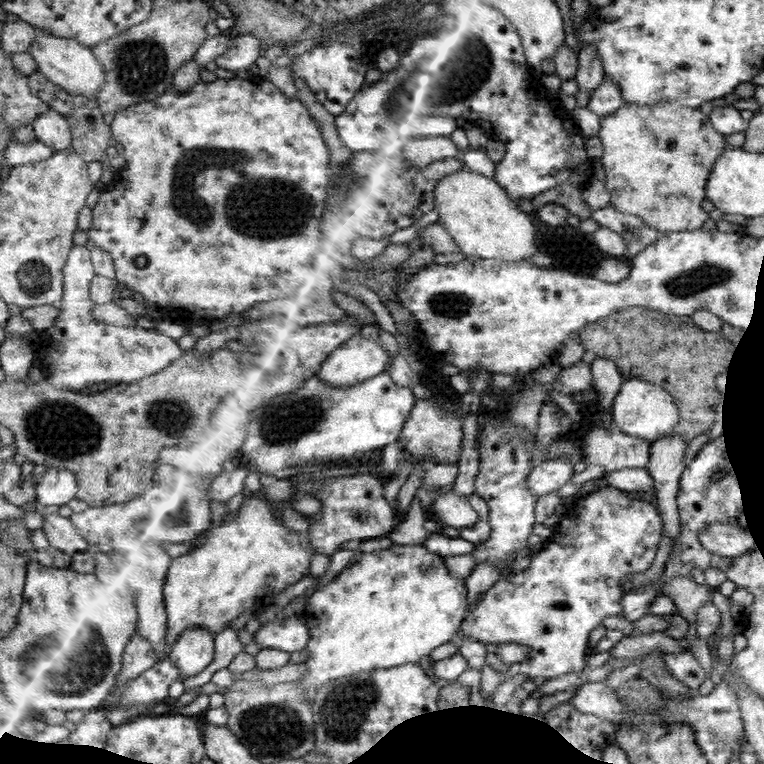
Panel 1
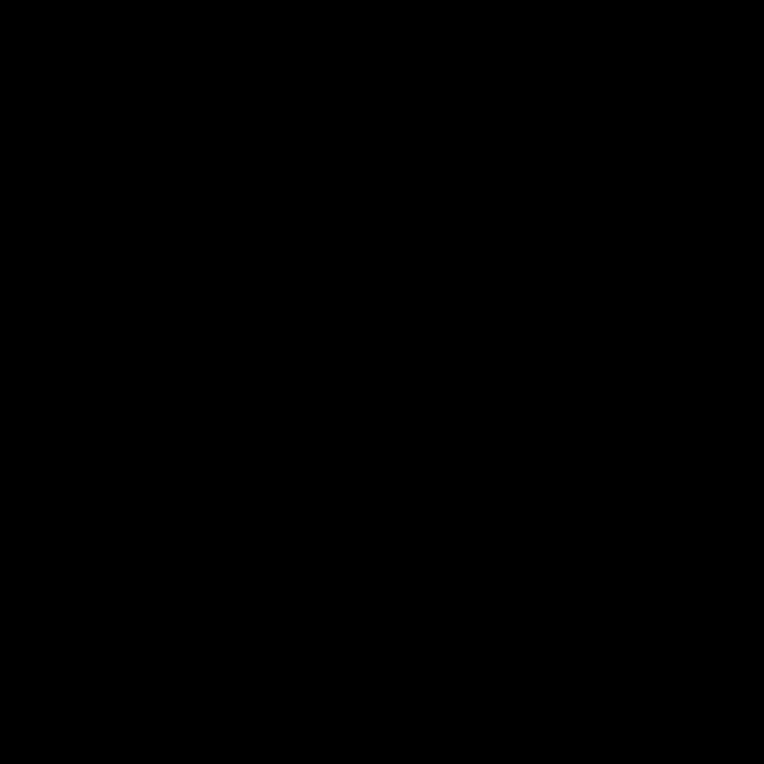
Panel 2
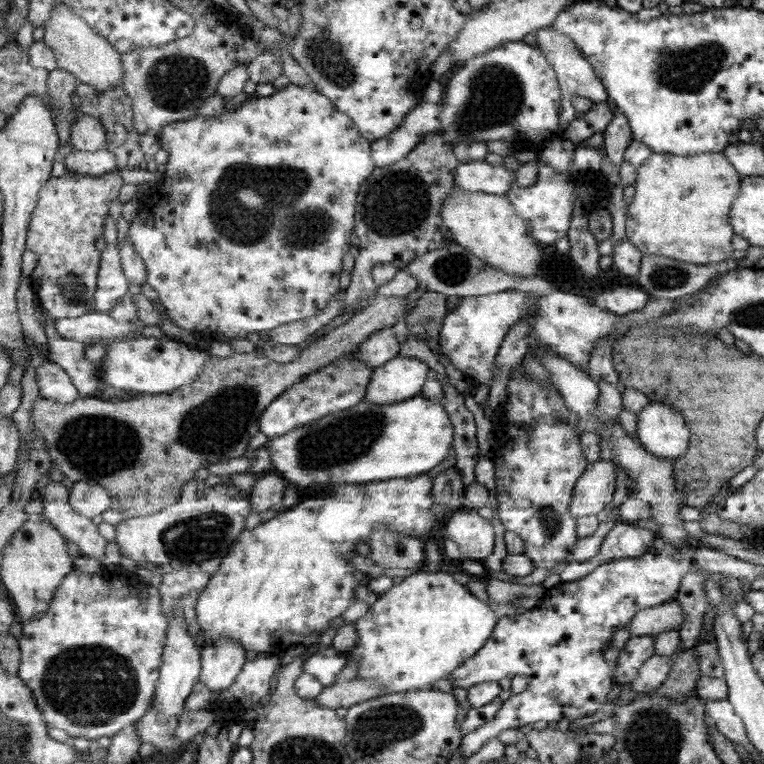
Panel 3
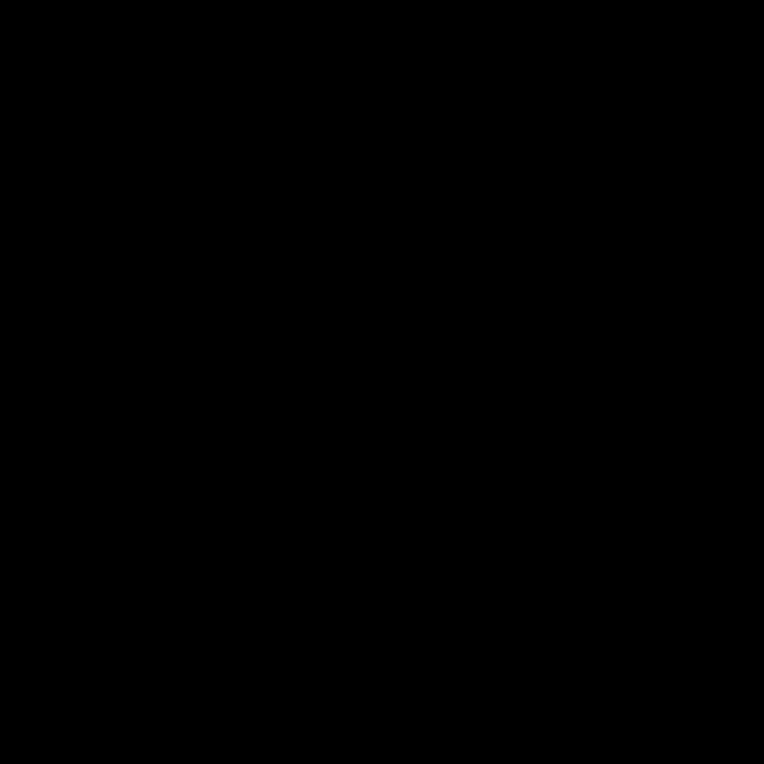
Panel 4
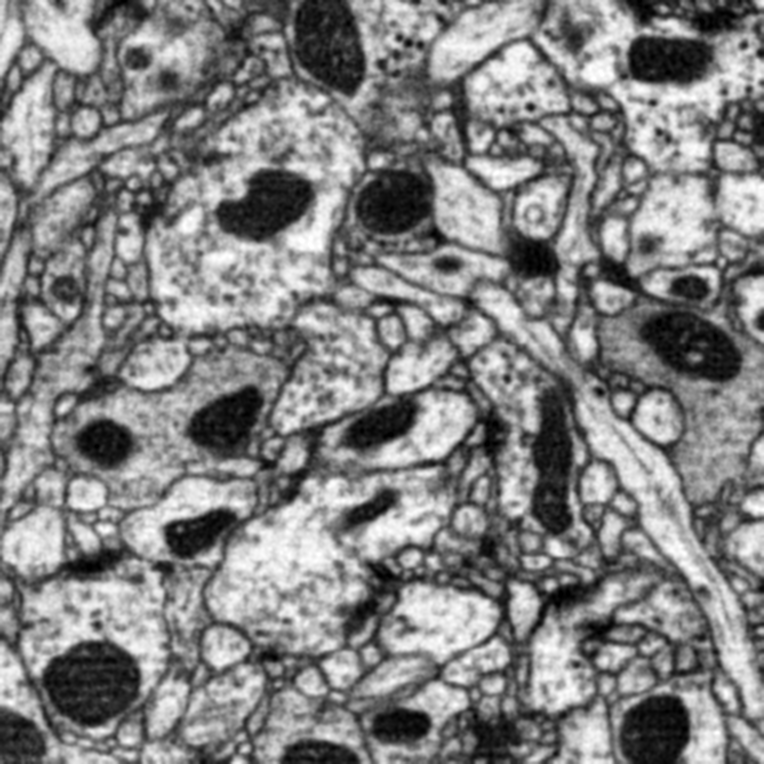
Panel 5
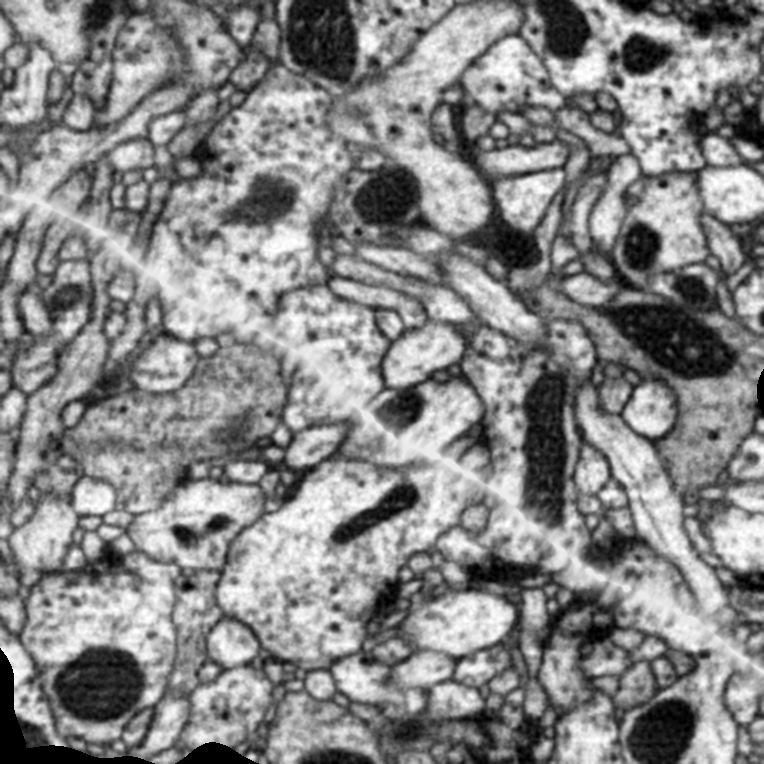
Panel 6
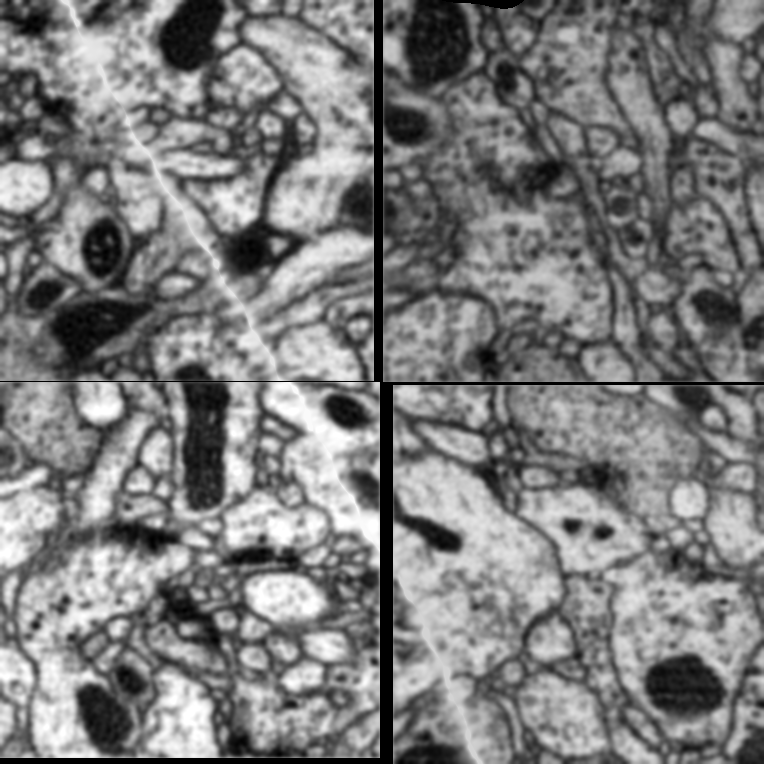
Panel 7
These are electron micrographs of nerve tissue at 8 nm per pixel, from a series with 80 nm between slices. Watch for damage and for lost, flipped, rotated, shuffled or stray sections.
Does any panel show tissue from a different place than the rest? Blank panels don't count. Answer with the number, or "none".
none

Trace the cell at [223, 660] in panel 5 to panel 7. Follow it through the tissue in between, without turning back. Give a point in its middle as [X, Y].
[549, 641]

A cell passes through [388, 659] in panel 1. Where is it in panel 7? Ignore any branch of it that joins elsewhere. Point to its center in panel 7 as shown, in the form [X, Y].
[287, 599]

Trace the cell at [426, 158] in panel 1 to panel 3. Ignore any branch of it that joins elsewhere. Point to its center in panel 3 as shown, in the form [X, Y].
[481, 178]

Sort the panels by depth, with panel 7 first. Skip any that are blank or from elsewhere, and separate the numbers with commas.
7, 6, 5, 3, 1

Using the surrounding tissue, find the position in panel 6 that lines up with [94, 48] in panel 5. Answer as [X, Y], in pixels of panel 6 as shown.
[87, 44]

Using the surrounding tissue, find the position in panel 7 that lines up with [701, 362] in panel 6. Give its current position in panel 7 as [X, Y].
[43, 358]

